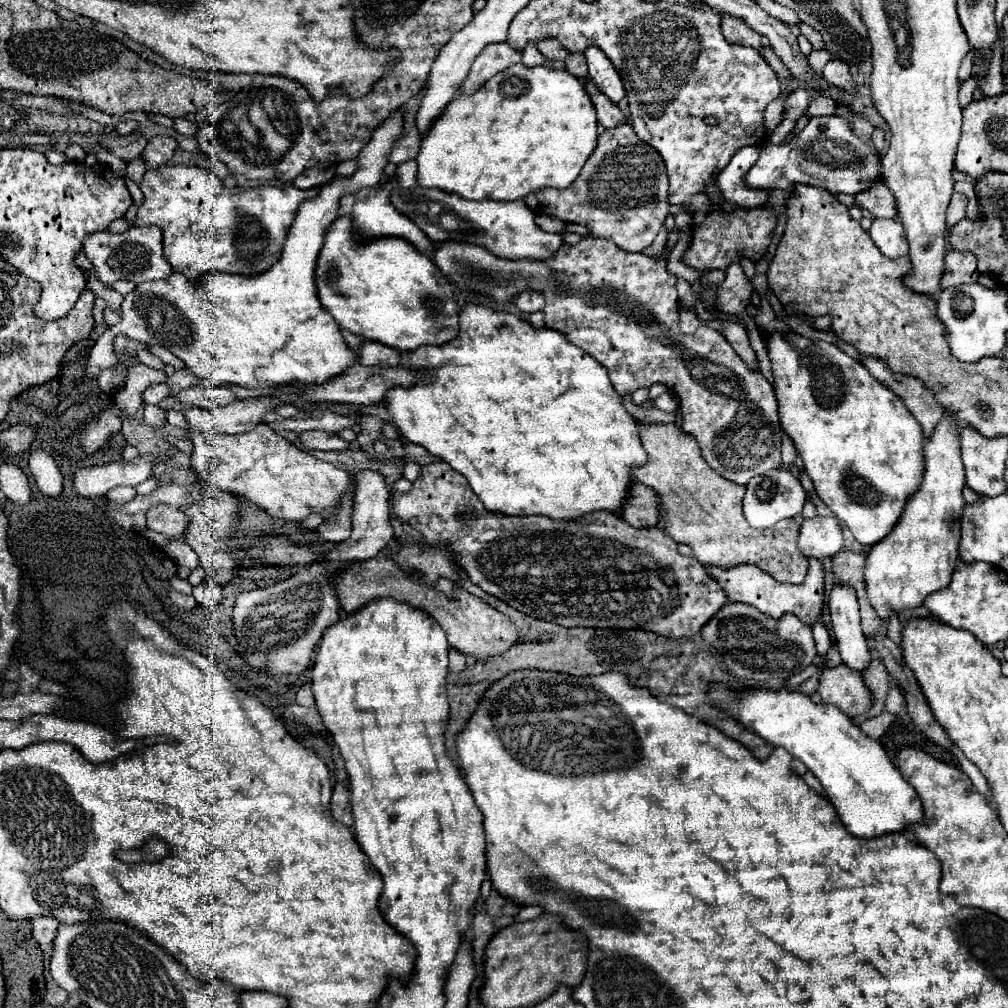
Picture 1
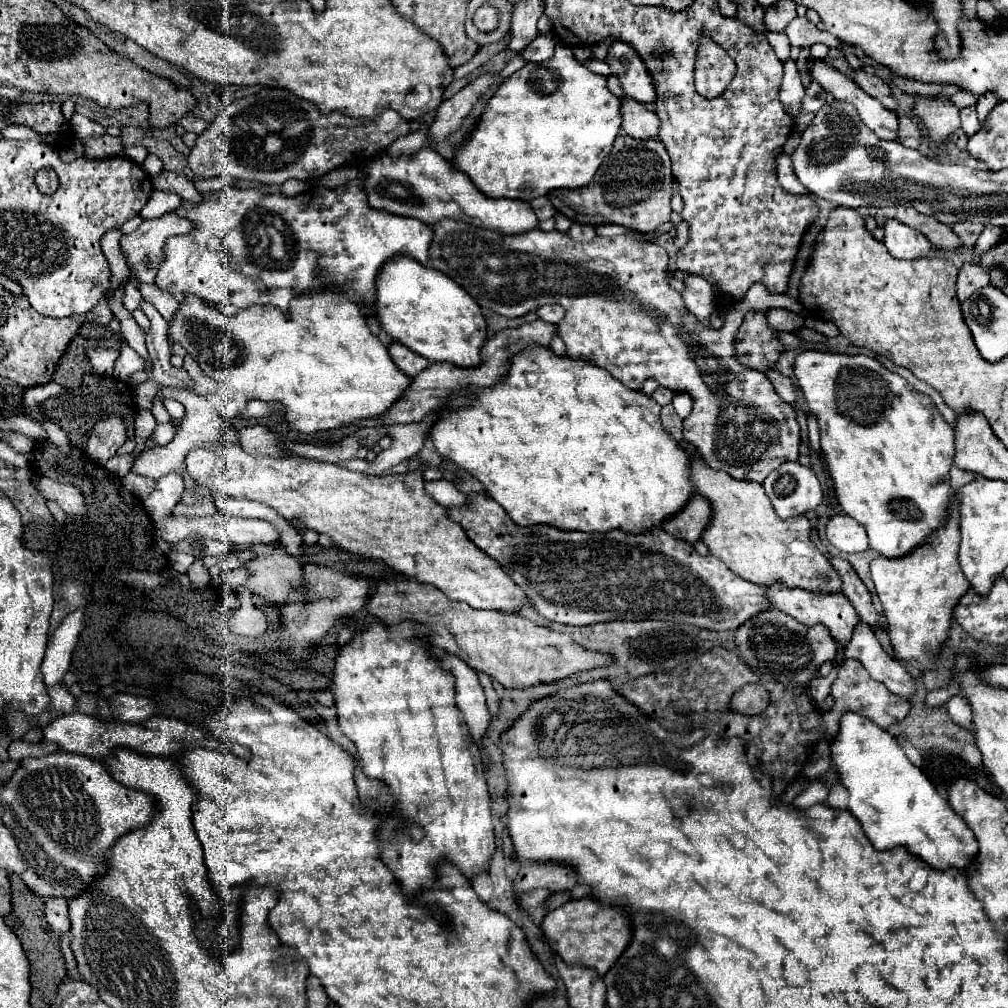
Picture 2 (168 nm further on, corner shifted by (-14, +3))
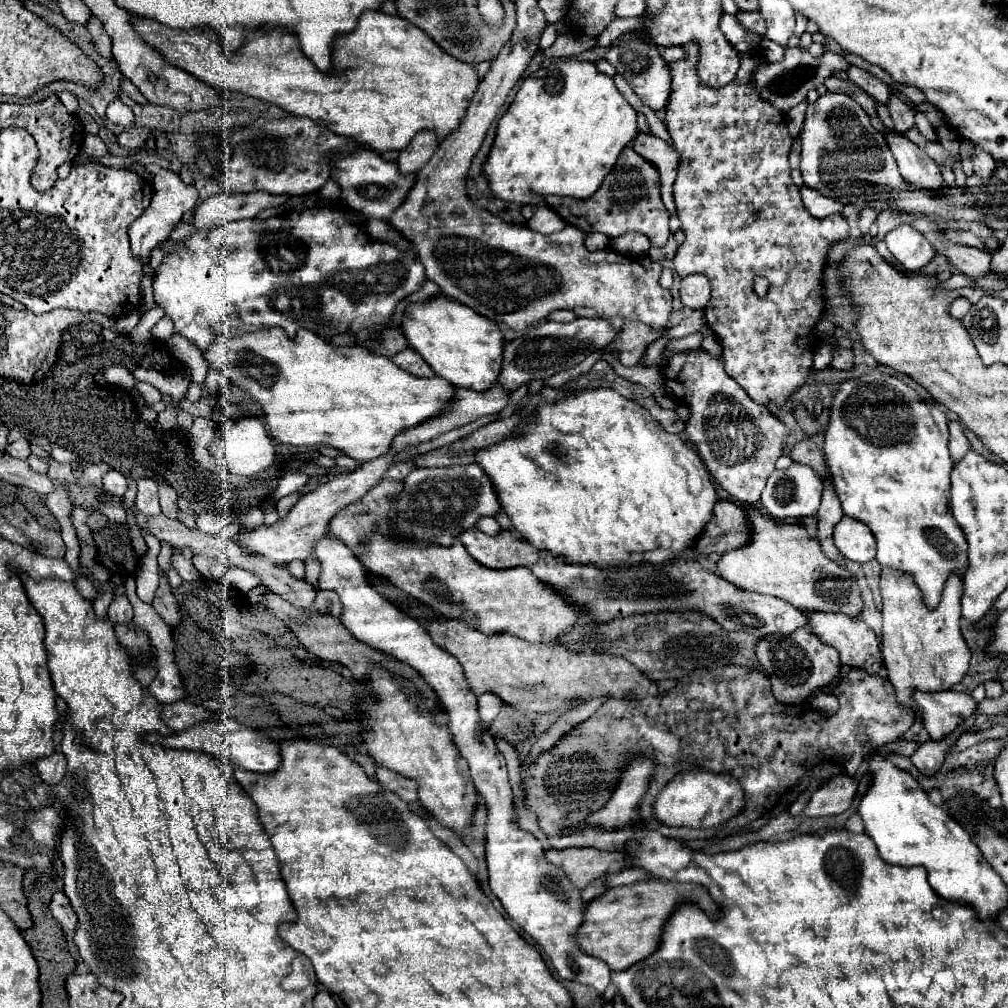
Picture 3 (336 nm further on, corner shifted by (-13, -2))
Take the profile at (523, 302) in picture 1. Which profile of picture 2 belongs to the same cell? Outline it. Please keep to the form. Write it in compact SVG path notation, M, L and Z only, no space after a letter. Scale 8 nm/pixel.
M542 305L540 309L536 309L536 313L542 321L554 323L554 325L564 317L564 309L560 305Z

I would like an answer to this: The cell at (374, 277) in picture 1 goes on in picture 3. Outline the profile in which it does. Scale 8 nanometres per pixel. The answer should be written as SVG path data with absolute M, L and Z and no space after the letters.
M435 296L425 304L411 304L405 314L415 316L403 318L401 324L405 338L409 338L409 346L425 358L437 376L457 388L469 388L475 392L485 392L497 382L503 366L503 334L493 320L483 318L475 310L445 296Z

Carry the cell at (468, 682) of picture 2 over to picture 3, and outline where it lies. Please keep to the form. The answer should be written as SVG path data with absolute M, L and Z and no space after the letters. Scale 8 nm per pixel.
M325 534L313 544L313 554L321 564L319 588L335 590L341 598L343 626L361 642L377 648L385 654L415 668L439 694L449 714L449 732L467 760L473 784L487 804L487 830L485 830L485 858L489 870L491 892L499 898L507 914L549 954L559 978L575 980L603 992L609 984L609 966L593 956L581 952L577 944L577 930L583 924L587 902L581 898L581 890L571 884L563 870L553 866L545 858L545 850L539 840L517 826L513 816L513 794L507 780L507 766L503 754L497 750L491 734L481 732L481 720L477 712L477 696L465 686L465 676L457 660L433 644L427 630L409 614L393 606L379 596L365 582L365 566L357 554L351 552L345 542Z

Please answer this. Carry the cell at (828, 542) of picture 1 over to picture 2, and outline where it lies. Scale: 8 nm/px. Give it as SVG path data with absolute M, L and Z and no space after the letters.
M834 515L826 525L828 541L844 553L860 553L868 549L868 537L862 525L848 515Z

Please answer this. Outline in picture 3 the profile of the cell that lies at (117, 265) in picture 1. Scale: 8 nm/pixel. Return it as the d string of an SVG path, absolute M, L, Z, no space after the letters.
M263 190L251 192L221 192L215 194L195 208L195 226L197 230L215 228L225 222L235 222L243 218L255 218L265 208L283 206L289 202L289 196L275 196Z

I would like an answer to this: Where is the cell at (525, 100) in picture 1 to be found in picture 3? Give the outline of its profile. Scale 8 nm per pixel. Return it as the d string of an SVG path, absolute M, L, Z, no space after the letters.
M563 58L523 80L513 104L499 120L495 146L485 162L485 174L493 194L507 202L539 204L549 194L589 198L603 178L617 164L623 148L637 136L637 110L617 90L611 76L597 70L593 62L577 58Z

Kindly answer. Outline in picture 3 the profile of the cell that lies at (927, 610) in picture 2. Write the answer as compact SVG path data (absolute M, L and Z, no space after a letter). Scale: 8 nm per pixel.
M883 568L881 594L883 594L881 650L887 678L895 688L897 702L903 708L913 710L915 714L921 714L921 710L913 702L913 690L921 692L949 690L955 684L959 684L965 672L969 670L971 650L959 630L963 580L957 574L951 574L951 578L945 584L939 606L935 610L927 610L911 574L905 574L895 568Z

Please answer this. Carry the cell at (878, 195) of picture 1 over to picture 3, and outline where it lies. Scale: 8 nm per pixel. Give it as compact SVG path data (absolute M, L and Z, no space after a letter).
M917 220L913 222L913 228L921 230L921 234L925 234L925 238L929 238L929 242L935 246L935 250L943 256L949 258L949 262L953 262L955 268L959 268L965 276L969 278L983 278L987 274L991 274L991 254L973 246L959 246L959 244L951 244L945 240L943 232L939 232L931 222L927 220Z

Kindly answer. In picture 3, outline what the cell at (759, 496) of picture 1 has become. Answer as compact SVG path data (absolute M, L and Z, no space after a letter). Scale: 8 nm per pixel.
M793 462L789 468L775 470L769 476L769 480L765 484L765 490L761 494L761 504L777 520L783 520L783 518L805 518L805 516L813 516L819 510L821 492L823 492L821 476L811 466Z

